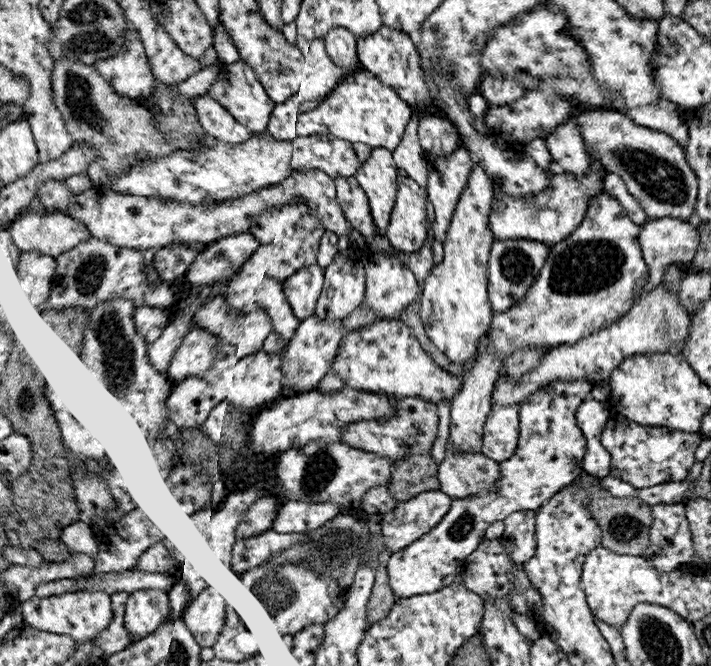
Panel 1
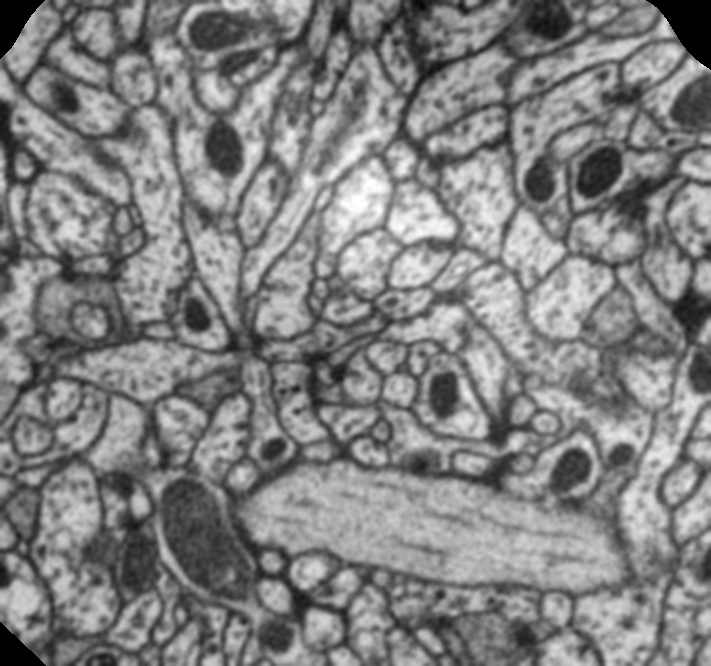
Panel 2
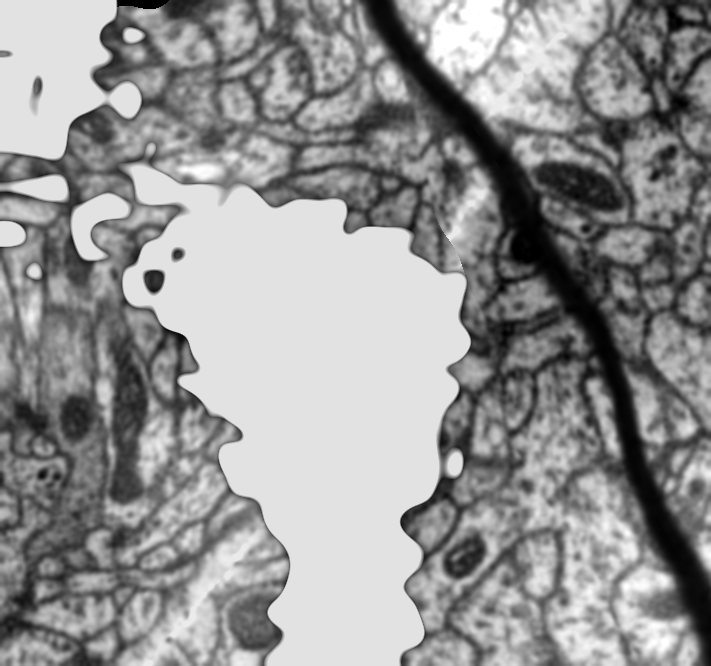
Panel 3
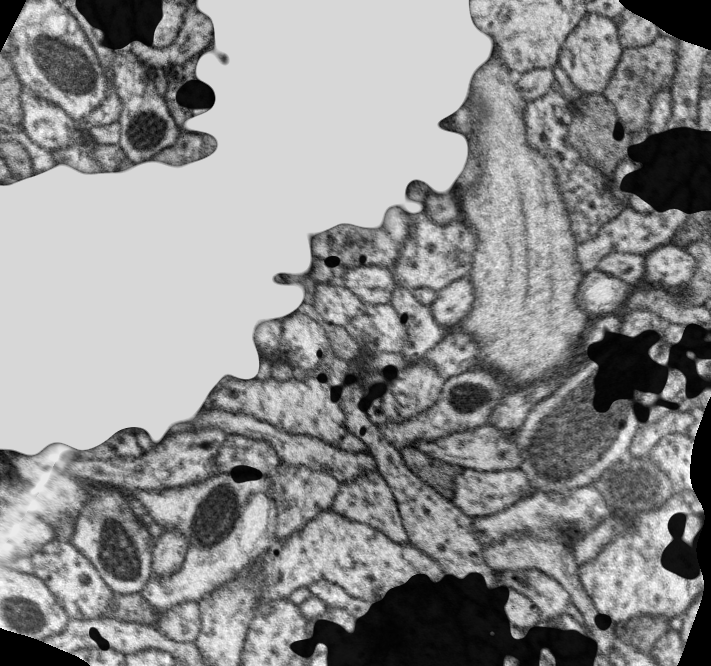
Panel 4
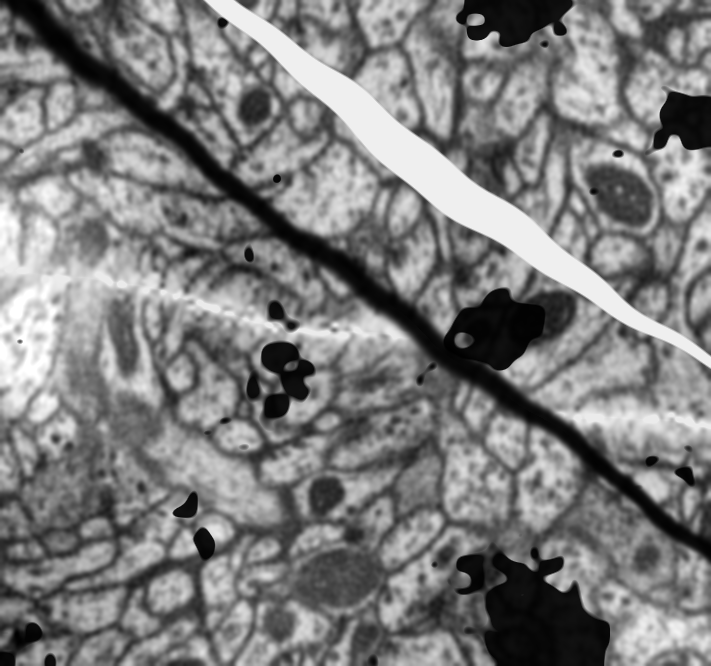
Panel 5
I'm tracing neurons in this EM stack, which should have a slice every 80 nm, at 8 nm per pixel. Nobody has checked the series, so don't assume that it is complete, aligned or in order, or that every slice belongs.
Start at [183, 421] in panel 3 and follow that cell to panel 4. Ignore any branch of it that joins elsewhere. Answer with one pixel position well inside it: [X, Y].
[434, 259]

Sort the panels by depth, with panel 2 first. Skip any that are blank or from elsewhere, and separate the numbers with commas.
2, 4, 5, 1, 3

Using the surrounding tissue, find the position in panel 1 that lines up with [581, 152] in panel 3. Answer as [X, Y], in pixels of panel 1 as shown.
[639, 133]

